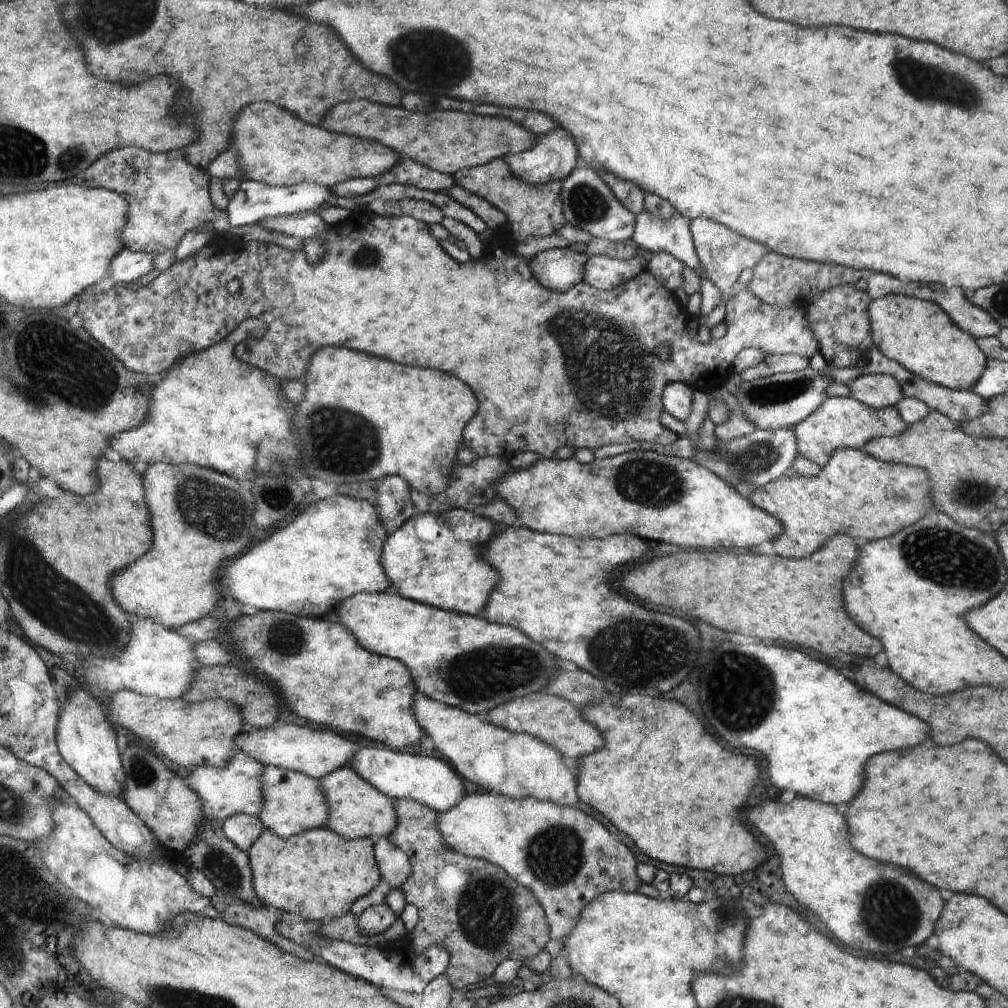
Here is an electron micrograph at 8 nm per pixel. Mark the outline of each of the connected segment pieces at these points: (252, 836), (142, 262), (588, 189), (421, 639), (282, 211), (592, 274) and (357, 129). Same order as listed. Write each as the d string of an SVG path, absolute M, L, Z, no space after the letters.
M238 813L226 820L223 826L228 838L238 845L240 850L247 850L254 841L262 834L263 824L258 816L246 813Z
M130 248L117 254L113 262L113 274L109 283L130 284L134 280L144 278L146 274L154 272L156 253L136 252Z
M580 163L568 177L561 181L561 201L568 224L588 231L597 239L610 242L632 240L636 229L636 215L616 197L614 190L590 166Z
M390 590L355 594L338 606L332 619L340 621L354 633L357 641L366 646L366 650L406 662L406 666L410 666L410 672L416 678L418 692L473 715L490 712L512 699L546 690L551 679L558 674L559 666L564 666L560 658L550 654L544 646L536 644L513 626L496 624L482 616L442 610L410 600Z
M242 180L239 183L238 192L233 199L230 199L228 208L229 221L234 226L246 226L254 222L274 219L275 217L288 217L301 212L312 212L326 200L335 195L331 194L329 187L322 185L301 182L289 187L273 187L263 182Z
M592 255L585 264L585 281L601 291L609 291L638 276L646 268L647 262L640 257L617 259Z
M366 99L337 104L333 108L330 114L325 114L320 126L329 131L382 143L397 151L402 159L415 160L428 168L451 176L457 170L485 165L507 154L518 154L531 149L537 141L532 132L506 118L488 118L452 110L412 112L406 108L372 104L366 102Z

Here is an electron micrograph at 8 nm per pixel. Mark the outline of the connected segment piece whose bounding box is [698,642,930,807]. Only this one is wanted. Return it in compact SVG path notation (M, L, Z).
M722 642L718 644L718 648L714 648L712 654L712 662L710 668L706 672L706 676L700 680L700 706L704 716L708 718L708 722L714 726L714 730L718 730L718 734L730 744L730 746L742 746L746 750L754 750L764 754L766 762L768 762L768 774L770 774L770 782L780 788L780 790L792 790L798 796L814 799L823 803L830 803L834 806L838 804L848 804L856 798L856 794L862 790L864 786L864 768L866 762L880 752L888 752L888 750L902 750L908 746L916 746L928 740L928 722L920 719L917 715L910 714L902 709L879 699L877 695L865 691L854 681L844 678L840 672L836 672L834 668L830 668L828 664L798 652L798 650L788 650L782 646L764 646L760 642L750 642L750 644L736 644L736 642Z

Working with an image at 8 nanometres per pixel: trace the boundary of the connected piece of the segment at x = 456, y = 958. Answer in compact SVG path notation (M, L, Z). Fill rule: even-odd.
M395 799L397 811L397 828L389 834L389 839L394 846L405 851L412 860L412 879L405 882L400 888L405 901L414 904L419 912L419 919L411 934L407 934L404 944L410 944L416 953L424 953L434 945L442 945L449 951L449 966L445 970L448 980L453 988L462 988L482 982L484 978L492 976L492 970L500 964L509 961L532 960L546 942L546 918L540 910L540 903L534 893L526 887L519 885L502 867L494 863L460 854L453 847L446 844L438 826L439 813L429 806L410 799ZM530 928L536 932L532 934L532 954L526 950L530 944Z

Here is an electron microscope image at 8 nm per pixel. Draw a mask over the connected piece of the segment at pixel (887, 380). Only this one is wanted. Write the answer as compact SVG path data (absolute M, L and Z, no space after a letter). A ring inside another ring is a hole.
M883 374L861 375L848 388L852 398L874 410L896 407L904 398L899 382Z

